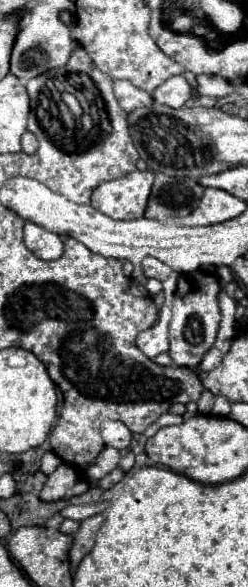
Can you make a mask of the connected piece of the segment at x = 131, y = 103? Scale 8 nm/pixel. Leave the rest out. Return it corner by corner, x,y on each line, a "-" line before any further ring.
117,79
113,81
113,91
115,91
115,97
119,101
119,105
129,111
129,109
137,109
137,107
145,107
151,103
151,93
143,91
143,89
137,89
135,85
131,85
129,81
125,79

